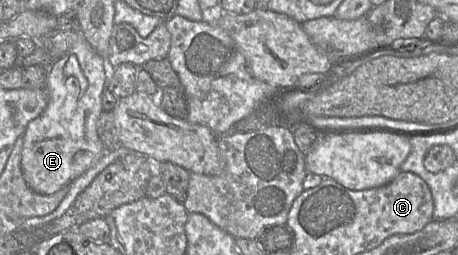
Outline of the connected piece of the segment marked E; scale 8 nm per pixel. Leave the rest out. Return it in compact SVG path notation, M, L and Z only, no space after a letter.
M81 30L72 47L48 68L45 90L48 96L46 109L31 120L24 132L21 169L31 189L41 194L53 194L95 165L105 153L97 133L97 121L103 111L102 94L109 78L109 62L105 61L88 43Z

